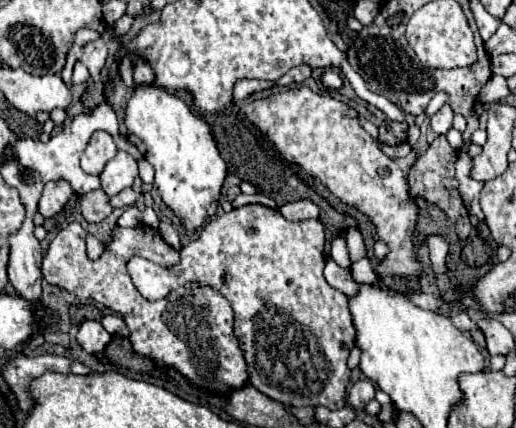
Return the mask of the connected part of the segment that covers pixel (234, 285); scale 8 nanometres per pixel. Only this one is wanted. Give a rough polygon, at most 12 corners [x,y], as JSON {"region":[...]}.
{"region":[[246,204],[162,268],[234,308],[256,390],[346,406],[356,326],[324,276],[324,226]]}

